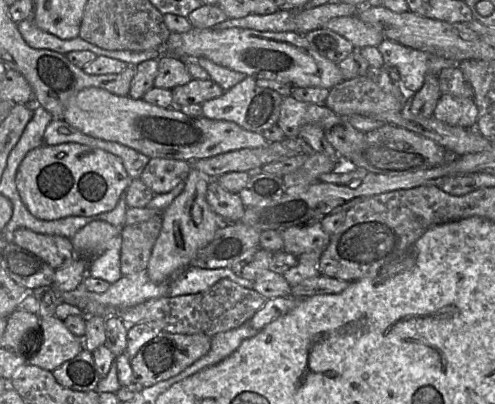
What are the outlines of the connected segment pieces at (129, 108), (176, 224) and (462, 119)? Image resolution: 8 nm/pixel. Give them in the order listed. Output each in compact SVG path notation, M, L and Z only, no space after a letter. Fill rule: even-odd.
M95 87L85 88L68 100L63 120L88 136L117 142L140 152L150 159L165 158L184 160L191 163L195 160L207 159L230 151L263 147L268 143L261 133L246 130L234 122L212 120L203 116L190 117L182 113L178 107L158 107L143 99L118 96Z
M191 168L184 181L183 191L162 212L162 226L146 268L149 279L156 284L169 282L185 268L198 251L208 245L221 227L221 218L209 206L206 193L209 177Z
M442 94L433 115L446 125L476 129L478 109L474 99Z

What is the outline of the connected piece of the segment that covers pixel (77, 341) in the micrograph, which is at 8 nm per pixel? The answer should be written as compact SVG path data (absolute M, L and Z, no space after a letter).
M56 316L41 317L37 331L42 332L42 339L37 351L28 357L28 365L52 372L84 350L83 339L72 334Z

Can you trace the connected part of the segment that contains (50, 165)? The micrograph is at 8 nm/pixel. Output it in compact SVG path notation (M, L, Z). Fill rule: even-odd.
M78 143L42 144L31 150L19 165L15 178L21 200L29 212L41 220L109 212L130 182L119 157Z

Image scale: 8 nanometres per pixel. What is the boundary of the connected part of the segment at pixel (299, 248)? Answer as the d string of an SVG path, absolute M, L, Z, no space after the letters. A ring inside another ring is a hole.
M320 221L292 226L281 232L283 251L299 256L305 252L322 252L330 242L330 235L322 228Z

